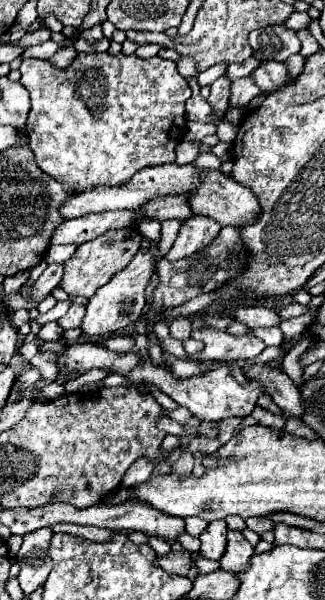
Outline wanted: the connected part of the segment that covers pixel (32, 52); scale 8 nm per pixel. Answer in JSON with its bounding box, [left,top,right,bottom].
[22,40,60,59]

